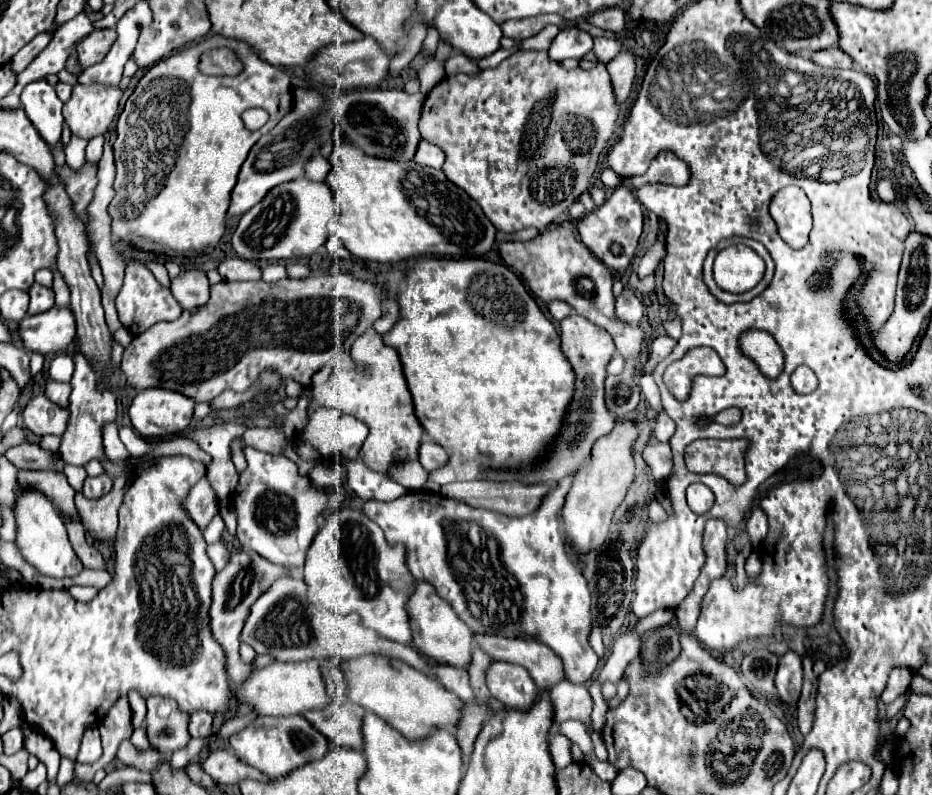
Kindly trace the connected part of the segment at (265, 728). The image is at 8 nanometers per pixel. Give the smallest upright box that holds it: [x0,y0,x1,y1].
[230,716,330,778]

